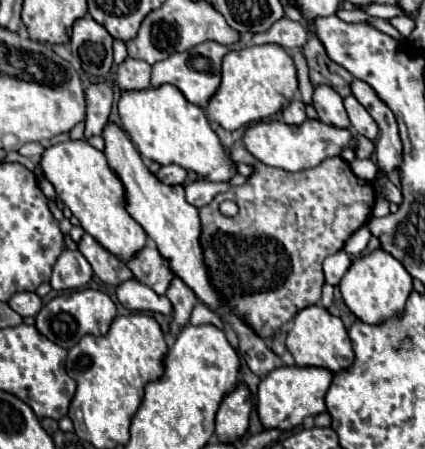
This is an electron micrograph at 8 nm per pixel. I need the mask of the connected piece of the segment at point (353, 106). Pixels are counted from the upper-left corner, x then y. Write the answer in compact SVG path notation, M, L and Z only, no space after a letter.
M352 95L346 97L346 99L344 99L344 105L346 105L346 111L348 111L348 117L350 117L352 127L354 127L360 135L376 141L376 137L378 137L378 125L376 125L376 121L370 117L370 113L356 101L356 97L352 97Z

